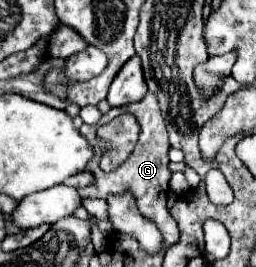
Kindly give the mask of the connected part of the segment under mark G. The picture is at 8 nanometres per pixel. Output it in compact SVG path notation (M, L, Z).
M148 91L144 95L144 99L140 99L136 103L128 103L128 105L122 107L111 108L108 113L103 115L98 124L108 123L118 115L129 112L136 116L141 127L140 141L136 143L134 153L126 159L126 163L122 163L120 169L116 169L112 173L104 173L100 169L99 163L101 148L94 148L94 157L88 169L96 175L96 181L92 185L88 185L86 189L82 189L80 197L82 199L96 199L96 197L110 197L110 195L124 195L124 193L134 195L140 213L144 217L154 219L154 223L162 231L164 241L166 241L166 245L164 245L162 251L166 251L168 245L172 245L174 241L178 241L178 225L174 225L174 219L170 217L170 213L166 209L168 179L170 179L170 169L168 169L168 147L170 147L170 143L168 143L168 131L166 131L166 123L164 123L164 117L162 117L156 93Z

